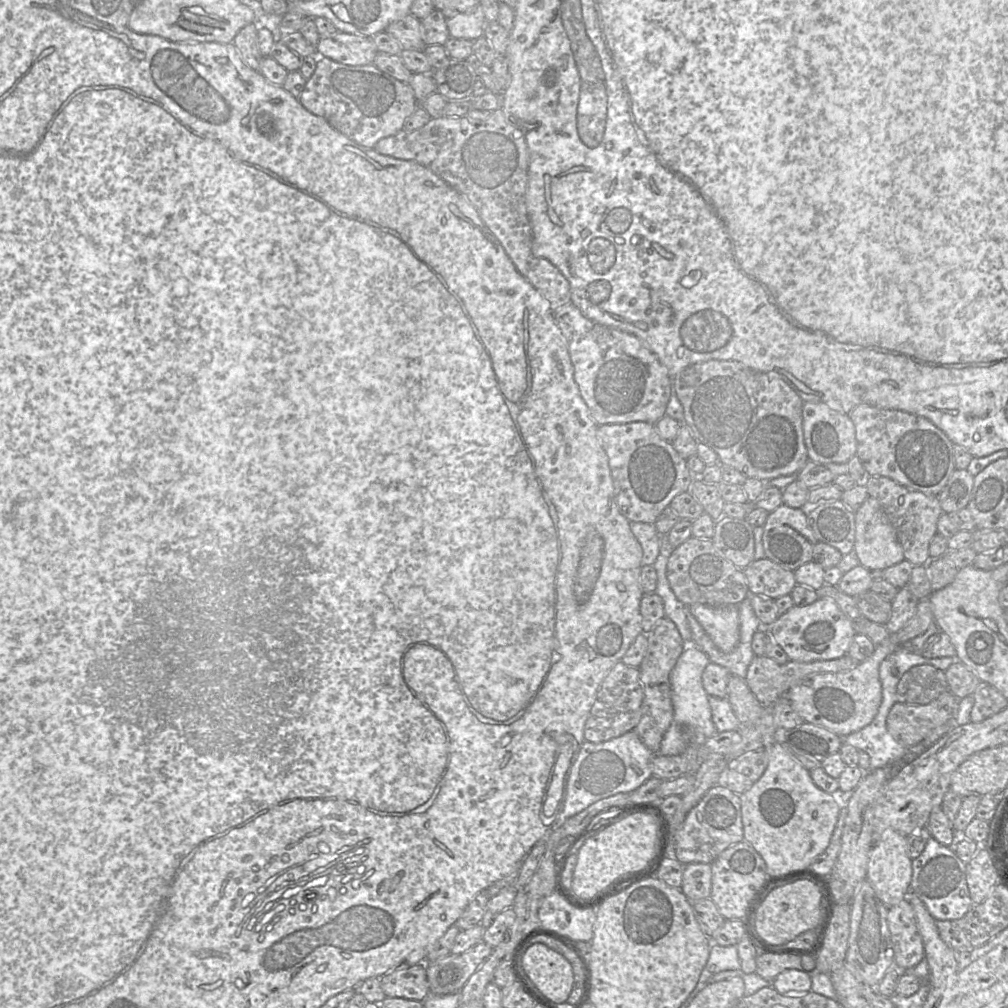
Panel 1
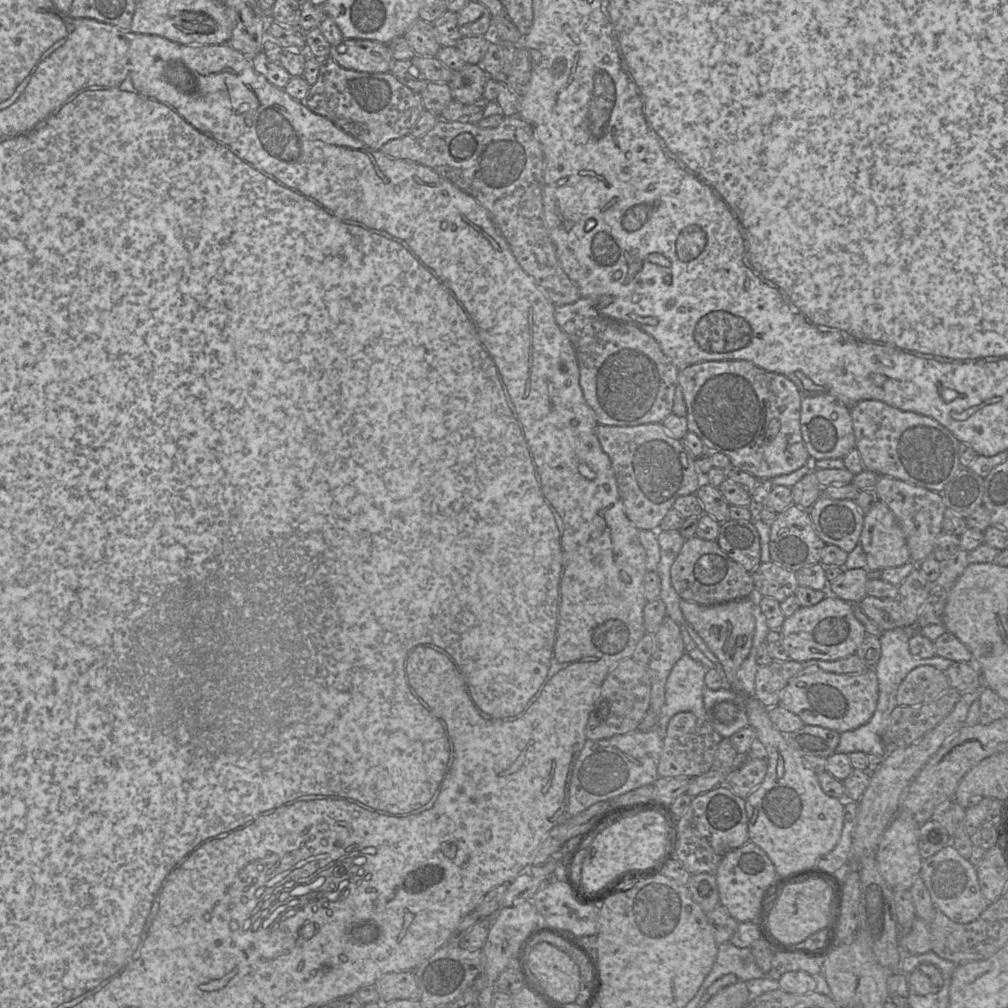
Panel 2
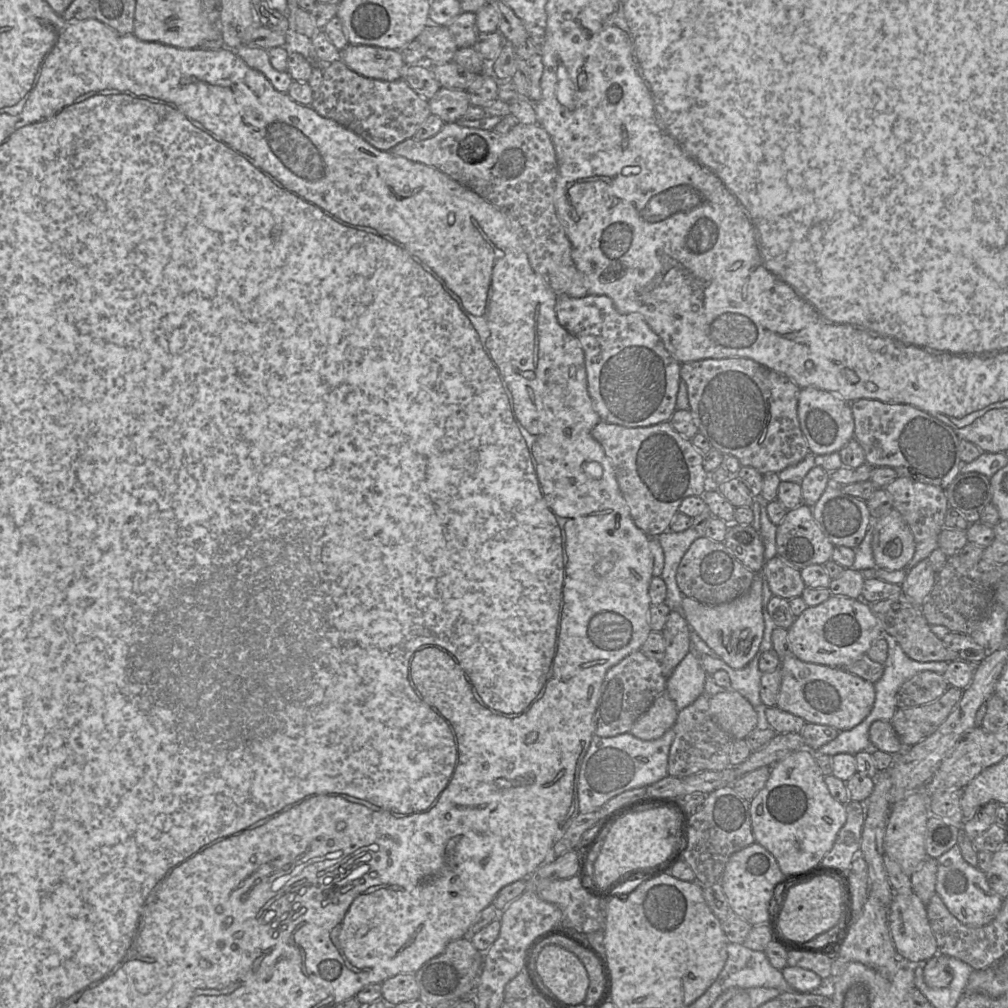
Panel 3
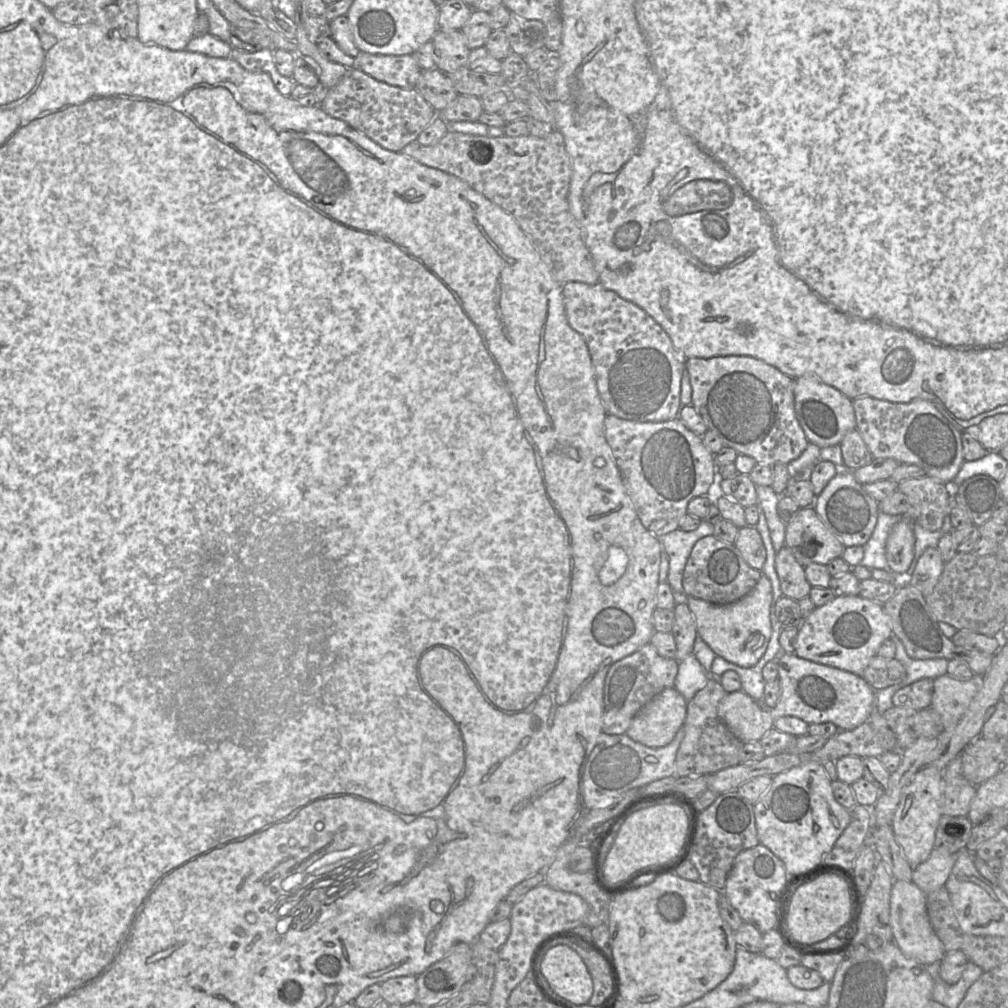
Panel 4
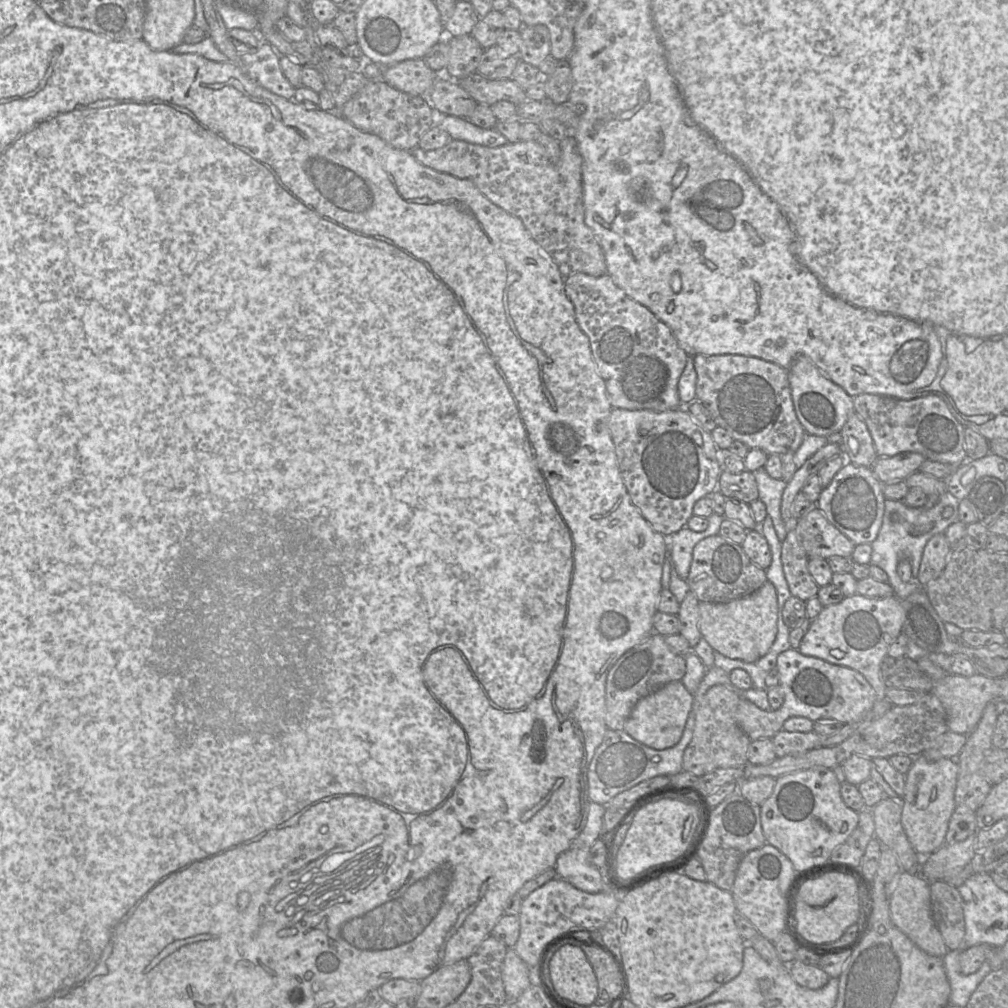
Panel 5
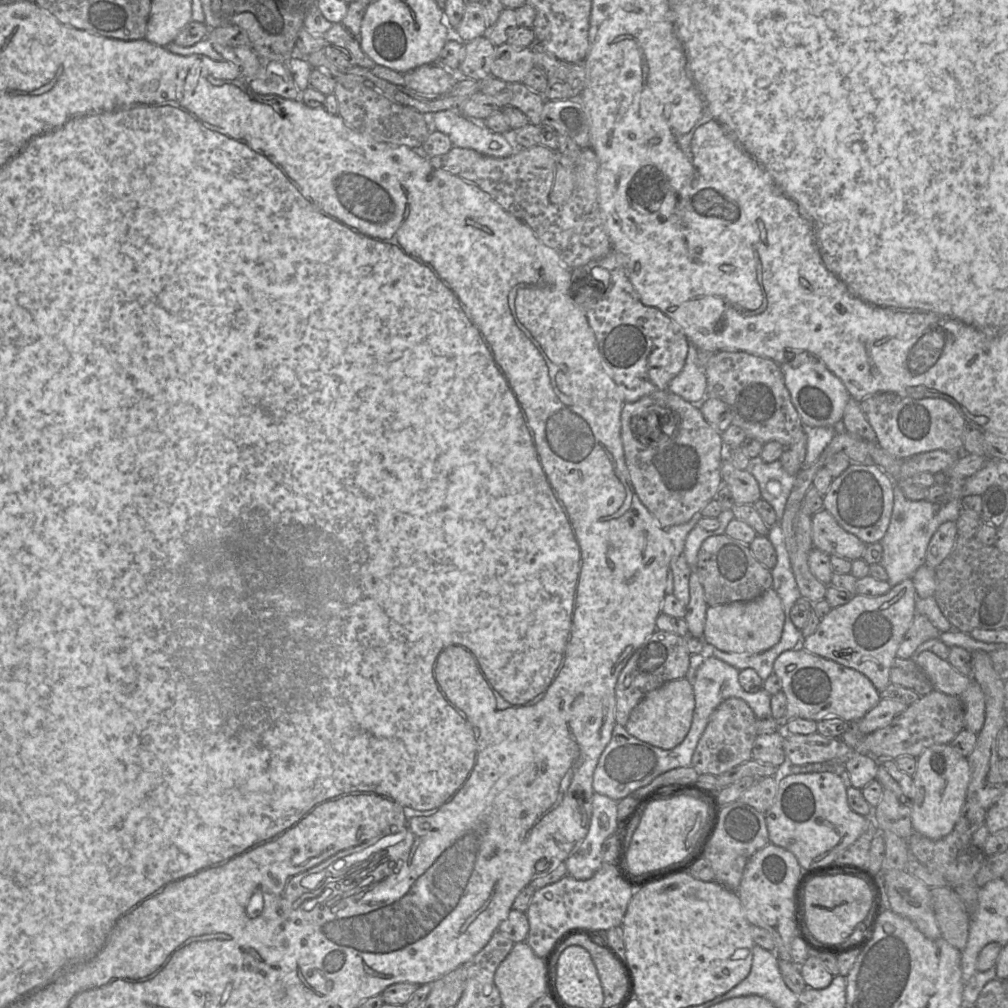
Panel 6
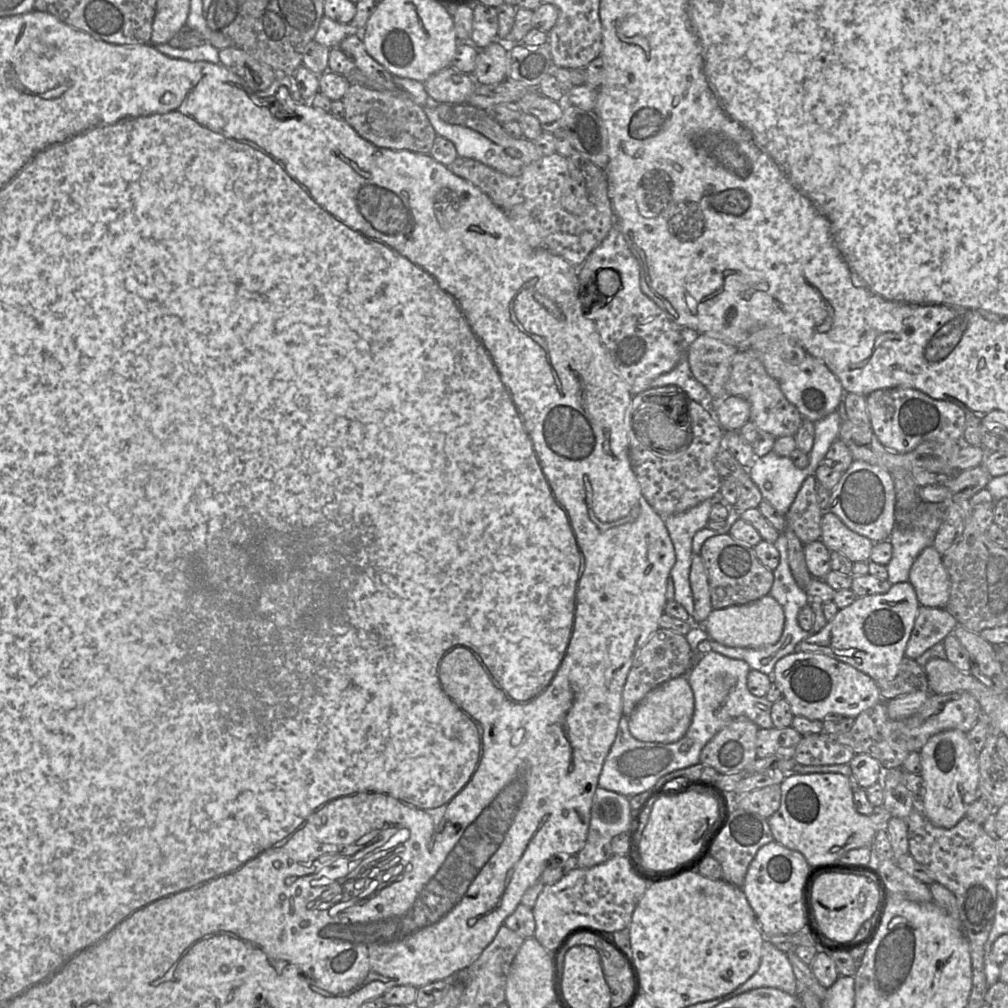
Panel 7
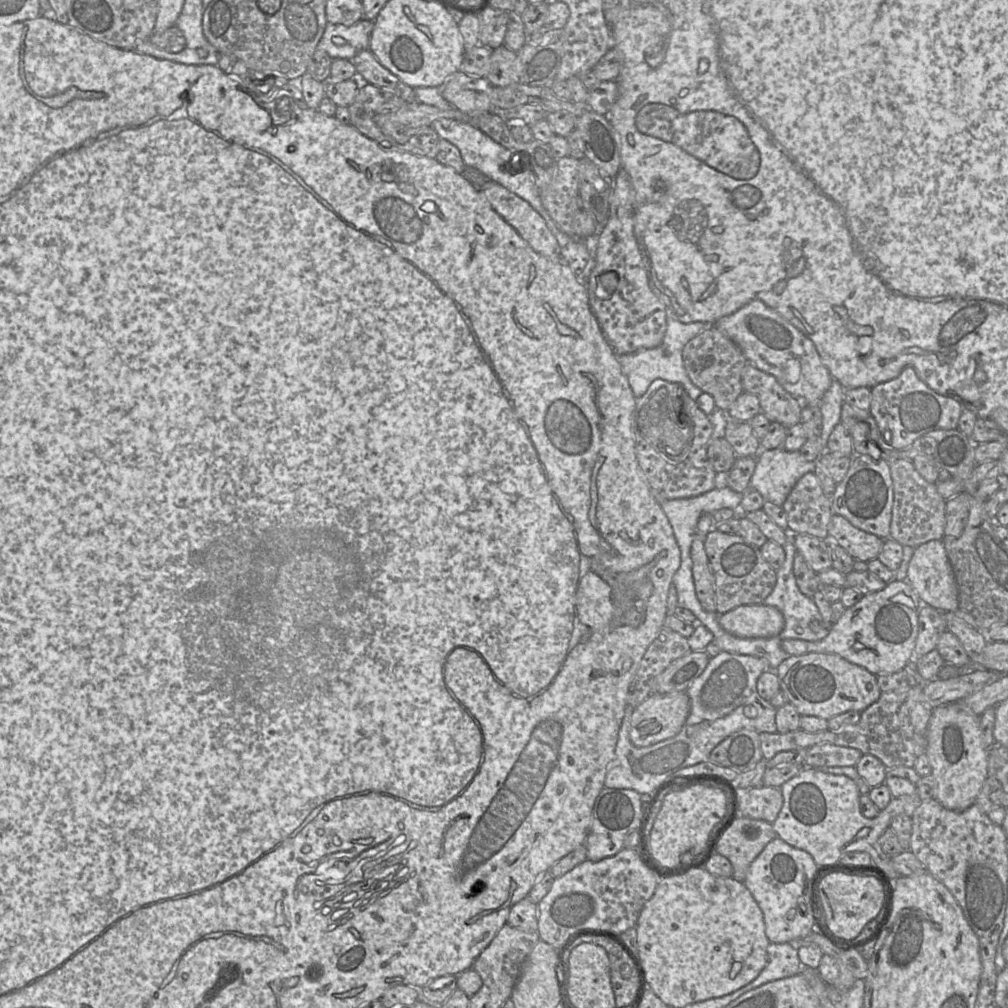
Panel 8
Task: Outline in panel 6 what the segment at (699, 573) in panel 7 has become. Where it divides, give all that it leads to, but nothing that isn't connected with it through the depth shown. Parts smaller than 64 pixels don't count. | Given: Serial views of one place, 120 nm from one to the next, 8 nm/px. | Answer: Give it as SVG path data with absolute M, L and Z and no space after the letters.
M696 569L691 570L689 577L689 602L683 617L688 626L688 635L703 638L708 604Z

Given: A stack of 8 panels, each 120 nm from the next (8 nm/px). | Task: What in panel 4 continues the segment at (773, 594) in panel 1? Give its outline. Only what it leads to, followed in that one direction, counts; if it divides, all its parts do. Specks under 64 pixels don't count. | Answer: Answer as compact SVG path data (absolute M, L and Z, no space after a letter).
M786 546L776 553L775 568L783 596L797 601L809 596L812 586L806 579L805 567L797 562Z

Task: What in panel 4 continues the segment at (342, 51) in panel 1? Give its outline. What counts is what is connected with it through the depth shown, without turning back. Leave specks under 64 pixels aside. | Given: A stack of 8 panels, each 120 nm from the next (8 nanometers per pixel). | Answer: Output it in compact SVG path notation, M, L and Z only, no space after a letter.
M360 51L353 68L378 81L404 89L416 89L422 69L412 55L370 54Z

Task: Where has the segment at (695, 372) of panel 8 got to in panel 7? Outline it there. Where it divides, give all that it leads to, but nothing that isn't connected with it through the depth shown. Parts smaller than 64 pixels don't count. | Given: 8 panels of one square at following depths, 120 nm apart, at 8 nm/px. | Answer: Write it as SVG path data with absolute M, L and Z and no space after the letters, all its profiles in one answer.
M699 334L687 350L690 371L714 401L726 396L724 386L738 350L706 334Z

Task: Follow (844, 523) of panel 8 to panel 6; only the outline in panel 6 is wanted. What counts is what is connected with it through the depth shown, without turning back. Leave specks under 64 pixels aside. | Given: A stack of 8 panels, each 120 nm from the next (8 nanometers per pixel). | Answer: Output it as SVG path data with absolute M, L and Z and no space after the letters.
M824 508L812 515L814 548L850 561L862 558L867 546L861 539L845 531Z

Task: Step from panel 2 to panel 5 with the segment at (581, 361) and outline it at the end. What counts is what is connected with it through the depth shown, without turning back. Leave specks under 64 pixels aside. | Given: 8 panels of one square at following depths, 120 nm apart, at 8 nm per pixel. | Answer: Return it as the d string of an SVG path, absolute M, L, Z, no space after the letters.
M574 273L565 278L565 292L574 305L576 321L587 336L596 364L613 408L654 410L658 412L684 408L678 394L678 381L686 366L688 354L680 347L667 324L647 307L629 297L606 273L595 277Z

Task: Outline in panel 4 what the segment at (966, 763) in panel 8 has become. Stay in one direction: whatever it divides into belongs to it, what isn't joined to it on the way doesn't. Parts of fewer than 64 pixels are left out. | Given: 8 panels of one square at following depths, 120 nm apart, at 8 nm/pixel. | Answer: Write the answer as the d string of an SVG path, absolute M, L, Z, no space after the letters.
M935 766L920 769L902 791L891 826L896 842L913 868L926 861L934 849L936 830L942 817L942 796L943 770Z

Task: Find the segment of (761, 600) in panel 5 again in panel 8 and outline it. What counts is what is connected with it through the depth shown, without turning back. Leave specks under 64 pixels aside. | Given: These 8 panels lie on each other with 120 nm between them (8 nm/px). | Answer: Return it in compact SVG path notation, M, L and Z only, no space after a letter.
M764 603L738 606L719 614L718 621L725 631L740 638L774 637L785 625L782 612Z

